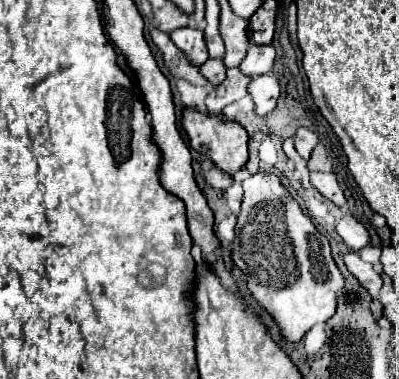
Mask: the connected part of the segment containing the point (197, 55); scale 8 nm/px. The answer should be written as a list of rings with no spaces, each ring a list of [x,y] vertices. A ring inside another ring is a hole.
[[[180,27],[180,29],[170,33],[170,39],[174,41],[174,45],[182,53],[186,53],[188,61],[194,63],[196,67],[200,67],[208,59],[208,51],[206,51],[206,43],[204,43],[204,33],[200,29]]]

